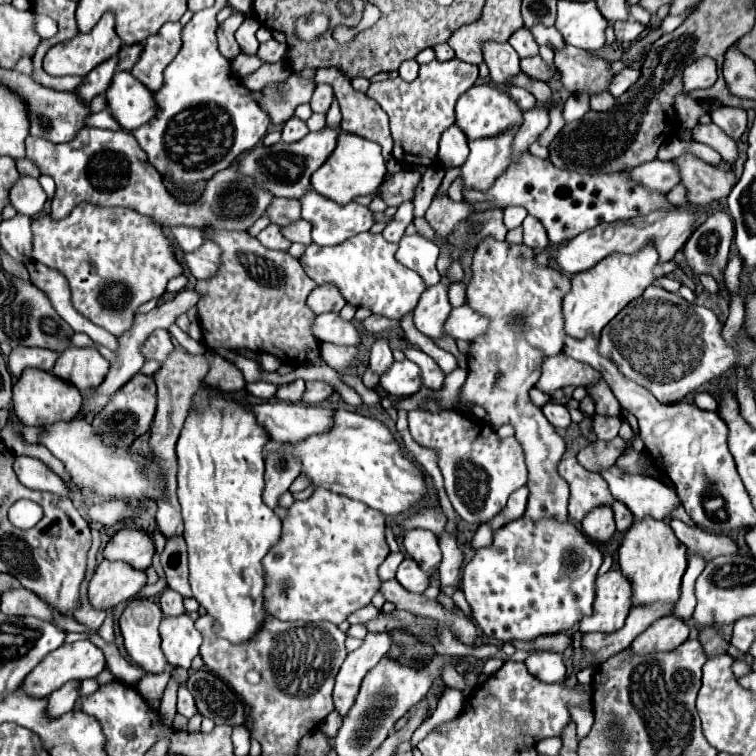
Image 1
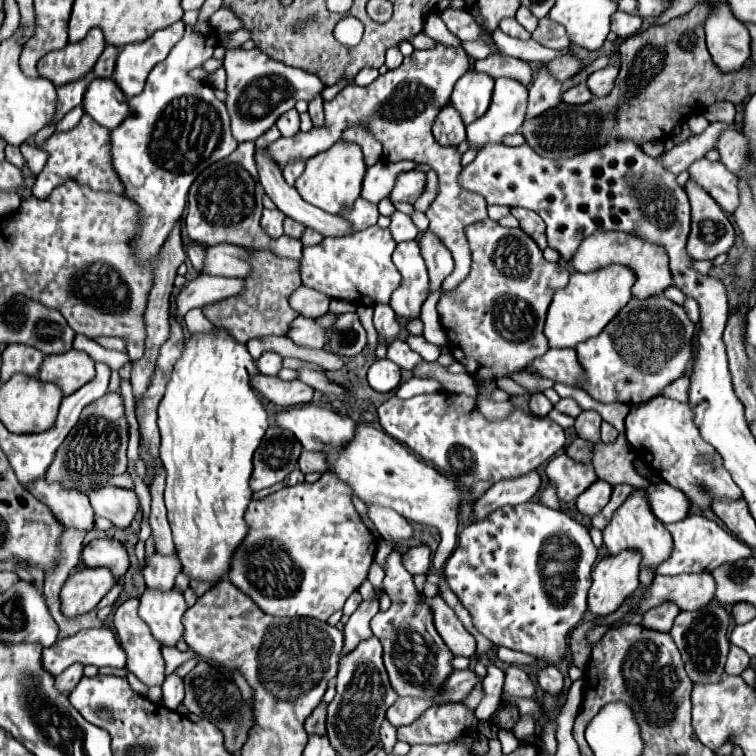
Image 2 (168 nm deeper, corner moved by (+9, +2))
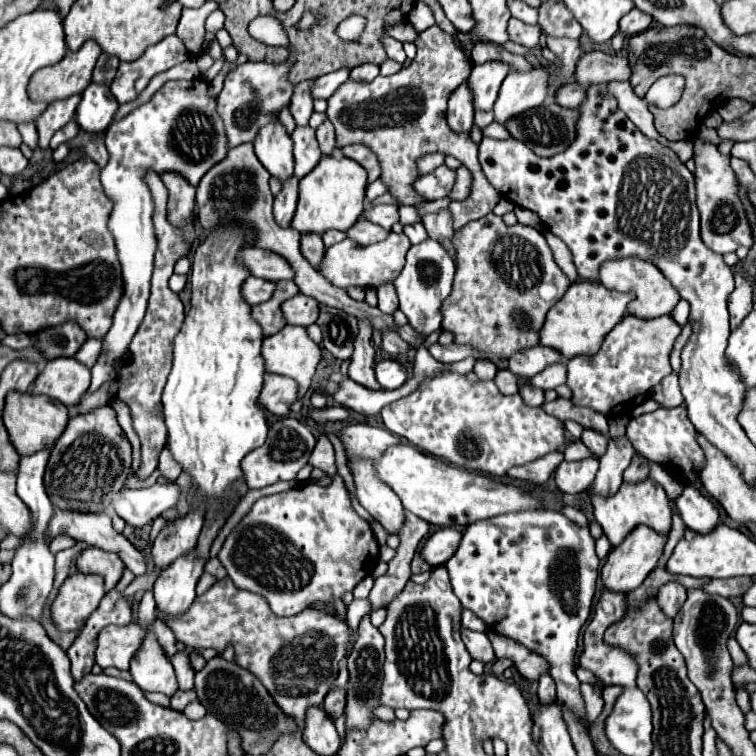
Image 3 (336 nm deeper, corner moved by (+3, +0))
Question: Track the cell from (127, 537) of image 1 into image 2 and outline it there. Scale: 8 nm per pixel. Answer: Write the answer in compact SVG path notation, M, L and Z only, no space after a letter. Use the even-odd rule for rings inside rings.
M114 538L92 540L82 550L82 562L86 568L108 568L112 576L120 578L128 570L128 554L122 542Z

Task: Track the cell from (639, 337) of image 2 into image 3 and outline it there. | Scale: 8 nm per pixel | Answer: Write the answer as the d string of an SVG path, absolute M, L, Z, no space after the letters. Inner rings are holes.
M670 314L658 316L658 318L636 318L636 316L624 316L604 338L600 350L592 356L576 356L568 362L568 386L572 390L572 402L576 406L588 406L604 416L610 416L616 412L616 406L638 406L648 398L648 392L660 384L670 372L670 352L674 348L676 338L680 336L682 328L674 322L674 318Z

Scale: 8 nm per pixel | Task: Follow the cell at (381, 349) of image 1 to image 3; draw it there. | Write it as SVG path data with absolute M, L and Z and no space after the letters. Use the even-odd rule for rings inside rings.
M384 284L378 288L378 308L384 314L394 314L398 310L398 298L392 284Z

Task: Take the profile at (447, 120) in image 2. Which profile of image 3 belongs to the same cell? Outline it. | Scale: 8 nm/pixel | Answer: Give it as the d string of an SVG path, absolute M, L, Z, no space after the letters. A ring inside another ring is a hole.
M468 82L458 86L454 94L448 100L448 112L446 112L446 122L450 130L454 132L470 132L472 130L472 120L474 120L474 106L472 106L472 92L468 88Z

